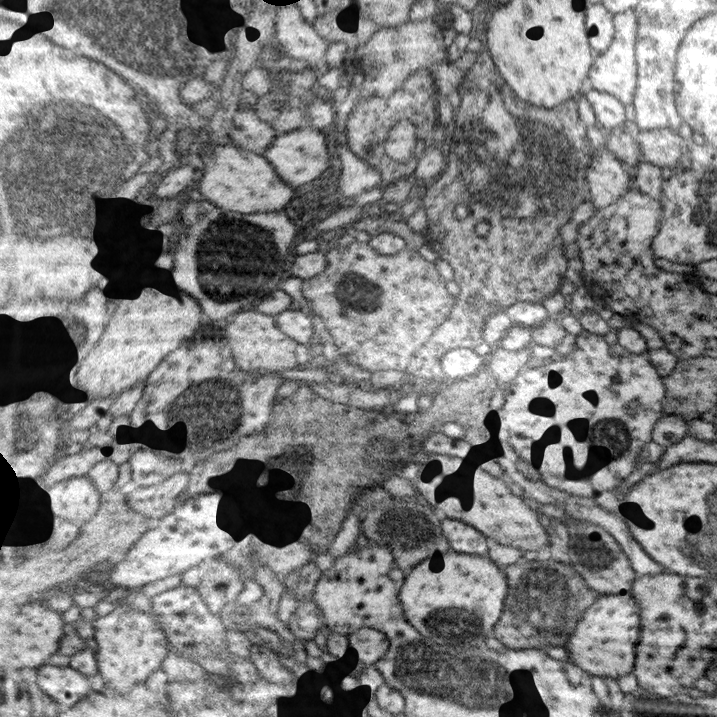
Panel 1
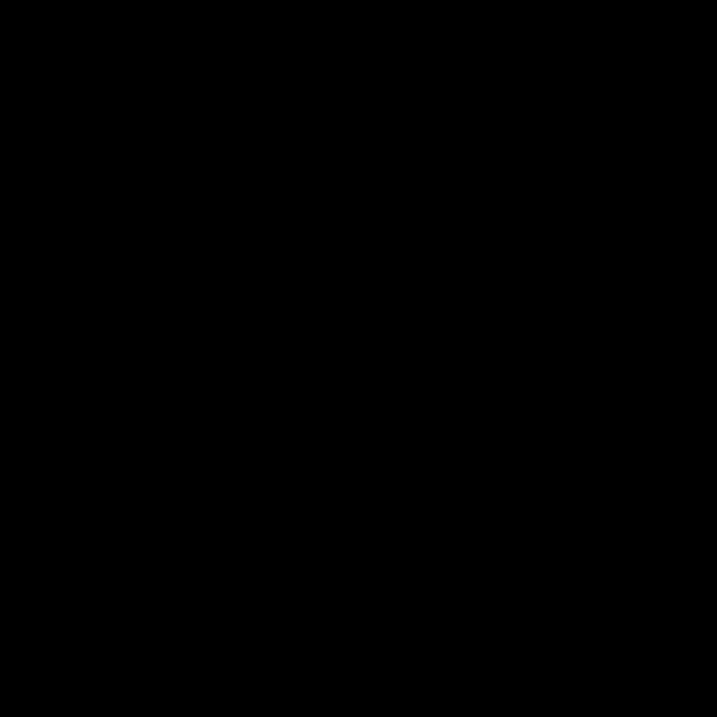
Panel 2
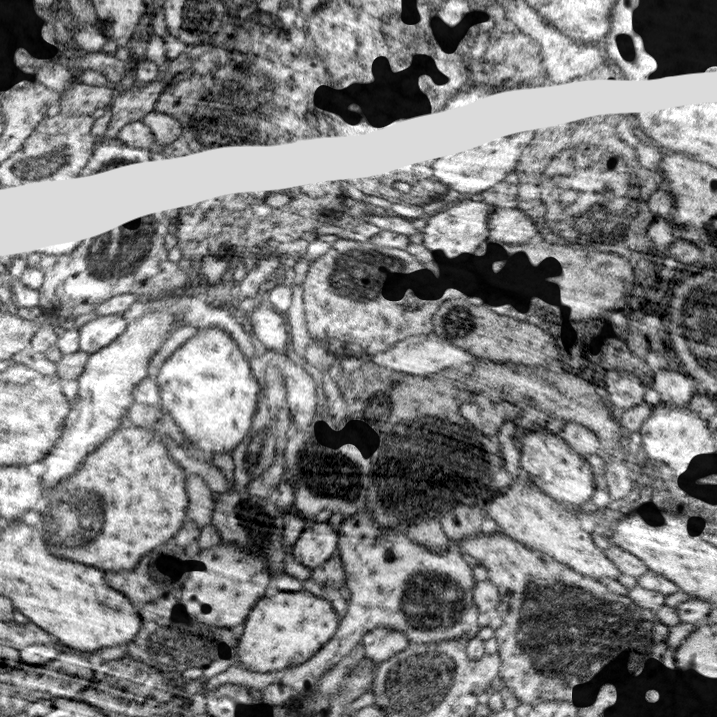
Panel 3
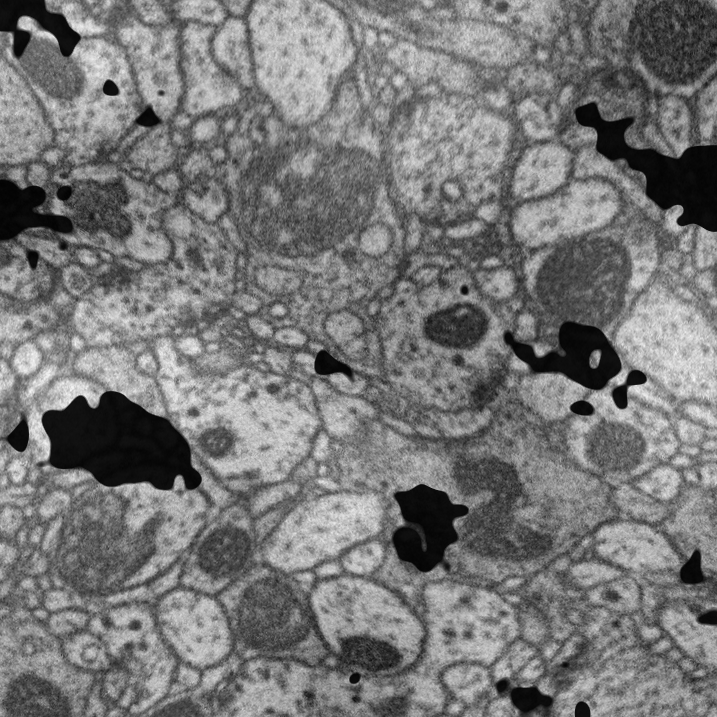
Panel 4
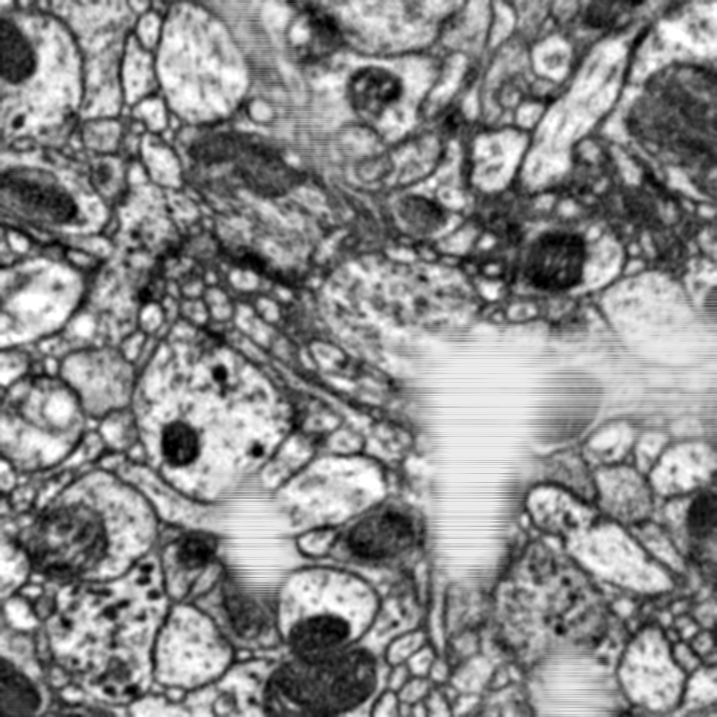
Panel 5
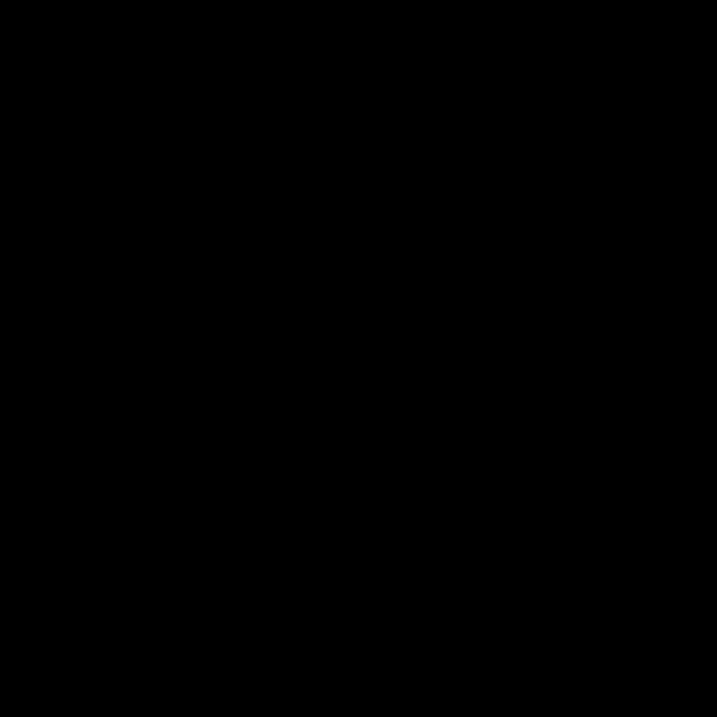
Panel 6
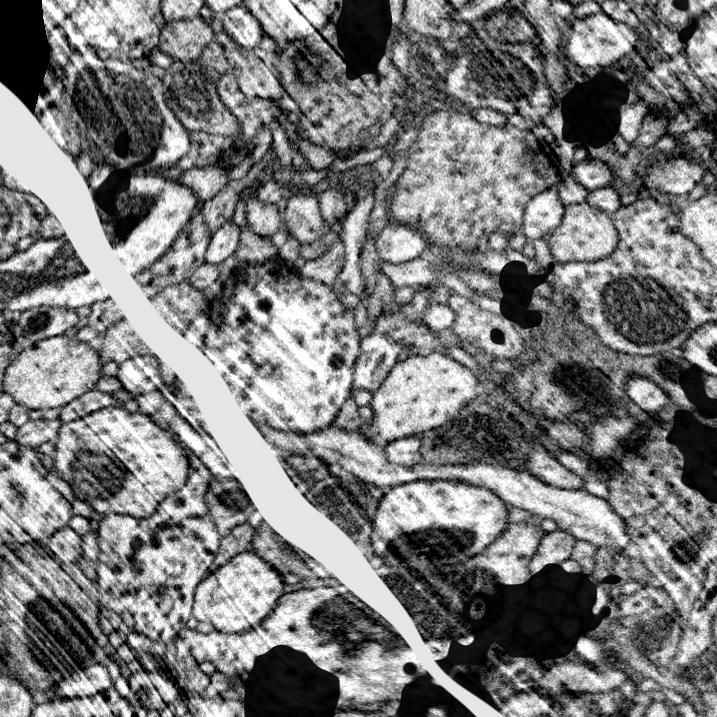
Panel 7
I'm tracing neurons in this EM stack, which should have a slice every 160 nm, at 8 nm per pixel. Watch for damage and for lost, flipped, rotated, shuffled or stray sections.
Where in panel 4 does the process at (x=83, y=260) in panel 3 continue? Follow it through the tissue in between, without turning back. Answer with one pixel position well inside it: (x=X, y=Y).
(x=198, y=283)

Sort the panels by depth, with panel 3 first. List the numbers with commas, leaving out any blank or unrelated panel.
3, 4, 1, 5, 7

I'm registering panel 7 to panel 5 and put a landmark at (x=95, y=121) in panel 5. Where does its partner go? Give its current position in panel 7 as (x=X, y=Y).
(x=171, y=25)

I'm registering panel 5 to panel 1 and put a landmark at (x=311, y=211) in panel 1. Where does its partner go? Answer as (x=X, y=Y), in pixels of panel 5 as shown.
(x=467, y=228)

